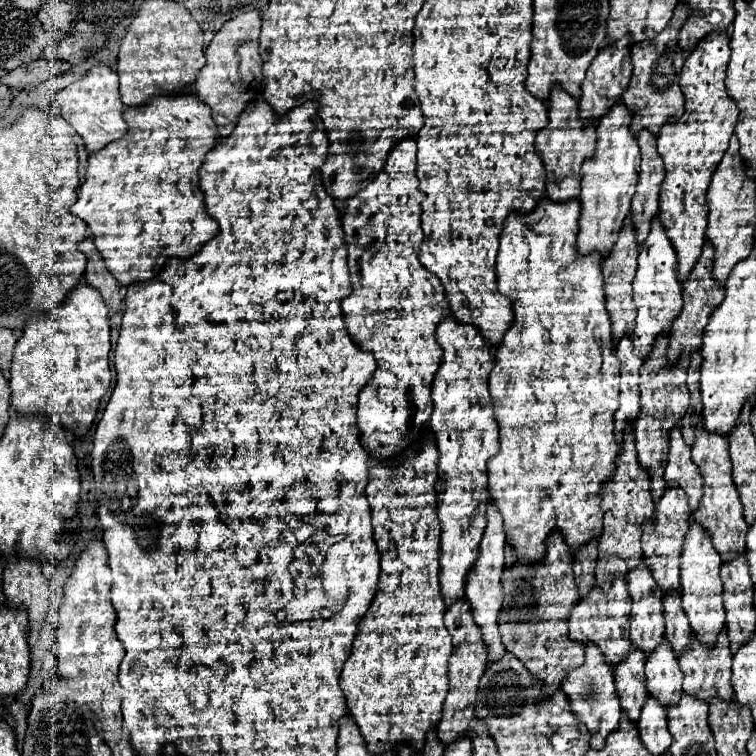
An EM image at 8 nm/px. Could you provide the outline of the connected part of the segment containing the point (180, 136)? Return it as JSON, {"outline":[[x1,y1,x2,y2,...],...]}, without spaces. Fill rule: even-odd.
{"outline":[[181,94,181,96,157,96,153,98,149,104,141,106,141,108,127,108,125,110,125,122,129,124,129,132,125,134,125,138,111,142,111,146,105,146,105,150,99,150,97,154,89,156,89,166,87,166,87,178,79,188,79,200,71,206,71,214,75,214,77,218,81,218,93,234,93,242,97,246,97,250,101,252,103,260,105,260,105,268,117,278,119,286,129,286,135,282,147,282,153,276,159,274,159,270,165,266,167,258,191,258,193,254,197,254,211,238,215,238,219,234,219,224,209,218,209,214,205,214,205,204,203,204,203,194,199,190,199,168,205,162,205,154,217,144,217,126,209,114,209,106,205,106,197,96,193,94]]}

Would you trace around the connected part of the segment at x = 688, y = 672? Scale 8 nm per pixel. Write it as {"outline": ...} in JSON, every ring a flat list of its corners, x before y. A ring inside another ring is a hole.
{"outline":[[725,630,717,638,715,650,707,650,699,646,699,642,693,638,693,642,685,648,685,656,679,658,679,668,685,676,683,680,683,692,689,696,695,696,697,700,711,702,713,698,721,698,725,702,733,700,733,686,731,686,731,652,729,652,729,640]]}

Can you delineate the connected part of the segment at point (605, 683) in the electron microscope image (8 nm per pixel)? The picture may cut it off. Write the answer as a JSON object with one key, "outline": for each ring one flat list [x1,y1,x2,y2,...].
{"outline":[[587,644,585,646,585,664,573,672,569,672,567,680,563,682,563,694,567,696,571,710,575,712,577,720,587,726,591,732,591,748,601,750,605,746,605,740,611,732,617,730,619,718,621,718,621,706,617,702,615,682,613,682,613,668,605,664,601,652,597,646]]}

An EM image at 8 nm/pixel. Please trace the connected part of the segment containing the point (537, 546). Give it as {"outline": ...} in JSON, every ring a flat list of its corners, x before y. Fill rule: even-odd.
{"outline":[[543,198,531,214,513,212,505,220,505,228,503,228,503,234,501,234,501,246,499,246,499,254,497,254,497,286,499,286,501,294,505,294,513,300,515,320,511,324,511,328,507,330,507,334,503,338,503,344,495,352,495,368,489,376,493,414,495,414,495,420,497,420,499,428,501,428,501,436,499,436,501,450,499,450,497,456,493,456,487,462,487,466,489,466,489,492,491,492,493,504,497,506,497,510,503,516,507,542,511,544,511,548,515,550,517,560,521,560,521,562,541,562,545,558,545,552,547,552,545,540,553,532,561,532,561,536,567,542,571,554,575,554,583,544,589,544,591,540,599,538,599,534,603,532,601,520,595,514,593,516,587,514,585,502,589,500,589,496,601,494,601,486,605,482,609,482,609,478,615,474,613,468,615,468,615,458,617,458,617,452,619,452,619,446,617,446,615,434,613,434,613,416,619,408,619,366,621,364,619,364,619,360,613,352,611,322,609,322,609,314,605,310,601,258,597,254,579,256,577,248,575,248,577,230,579,230,579,214,581,214,579,202,565,202,565,206,557,206,557,202,549,202,547,198]]}

